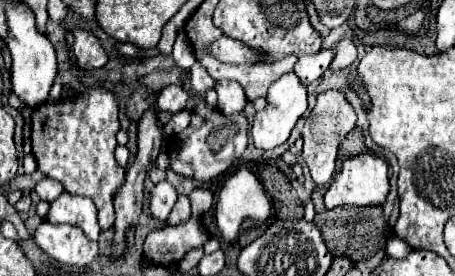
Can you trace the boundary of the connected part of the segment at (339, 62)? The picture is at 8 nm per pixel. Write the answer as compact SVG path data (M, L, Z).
M342 38L336 46L336 54L334 60L330 62L330 70L346 70L352 62L356 60L356 46L350 38Z

